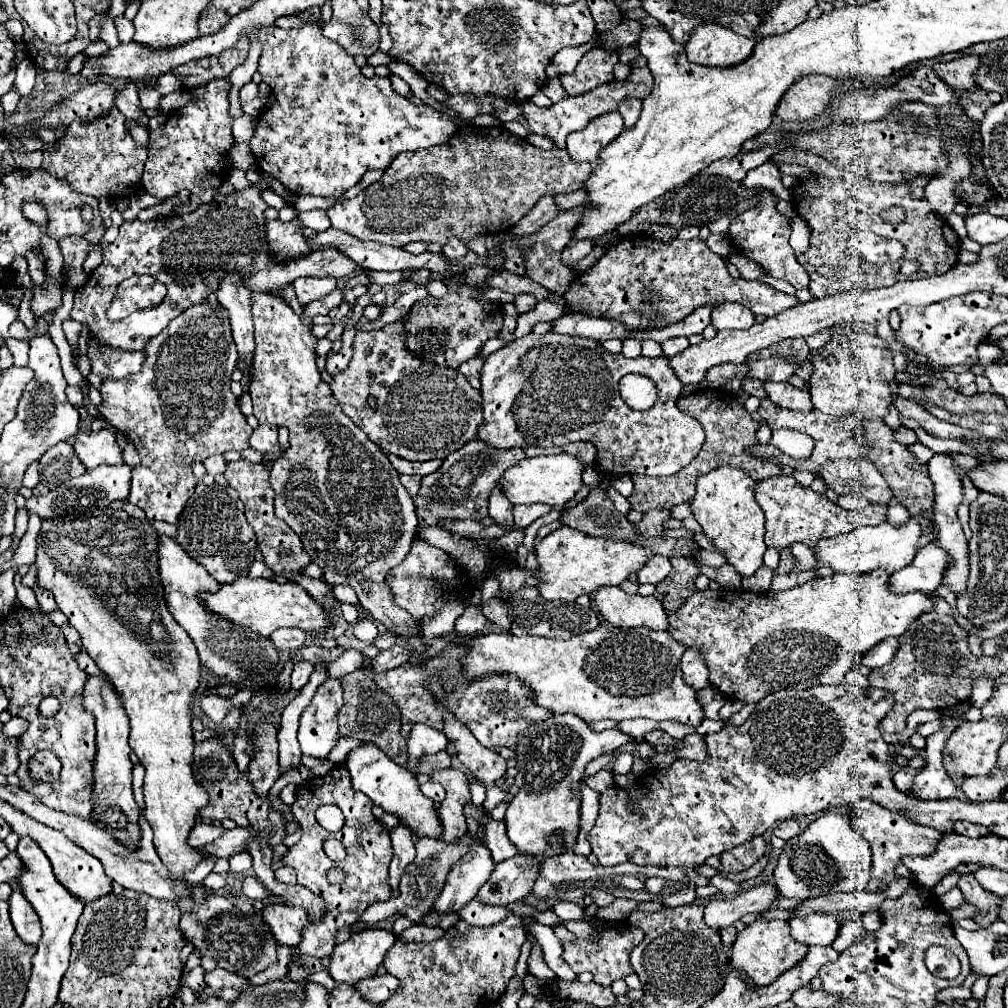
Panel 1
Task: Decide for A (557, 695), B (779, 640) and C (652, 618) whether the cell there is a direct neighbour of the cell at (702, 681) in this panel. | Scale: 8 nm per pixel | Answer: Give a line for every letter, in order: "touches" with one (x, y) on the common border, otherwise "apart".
A: touches (682, 673)
B: touches (703, 659)
C: apart

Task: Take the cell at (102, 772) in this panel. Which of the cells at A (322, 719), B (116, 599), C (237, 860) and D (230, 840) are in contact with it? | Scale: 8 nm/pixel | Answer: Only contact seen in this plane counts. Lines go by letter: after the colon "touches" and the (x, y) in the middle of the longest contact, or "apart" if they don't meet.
A: apart
B: touches (123, 707)
C: apart
D: apart

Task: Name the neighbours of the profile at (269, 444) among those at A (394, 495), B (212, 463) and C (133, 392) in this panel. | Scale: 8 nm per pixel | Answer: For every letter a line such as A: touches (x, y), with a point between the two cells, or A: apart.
A: touches (268, 424)
B: apart
C: touches (249, 438)

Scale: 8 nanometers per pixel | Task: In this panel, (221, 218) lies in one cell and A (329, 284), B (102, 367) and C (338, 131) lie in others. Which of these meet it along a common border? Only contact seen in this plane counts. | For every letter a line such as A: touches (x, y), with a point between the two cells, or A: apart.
A: touches (317, 277)
B: touches (118, 347)
C: touches (280, 182)

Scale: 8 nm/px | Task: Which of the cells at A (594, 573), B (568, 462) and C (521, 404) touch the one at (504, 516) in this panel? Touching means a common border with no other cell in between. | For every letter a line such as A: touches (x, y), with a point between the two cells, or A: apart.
A: apart
B: touches (505, 495)
C: apart

